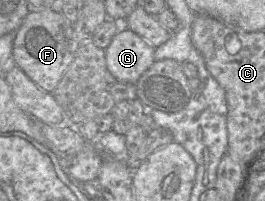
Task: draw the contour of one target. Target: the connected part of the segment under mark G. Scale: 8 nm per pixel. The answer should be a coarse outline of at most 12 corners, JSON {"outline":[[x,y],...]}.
{"outline":[[122,26],[105,48],[107,69],[136,84],[155,61],[142,37]]}

